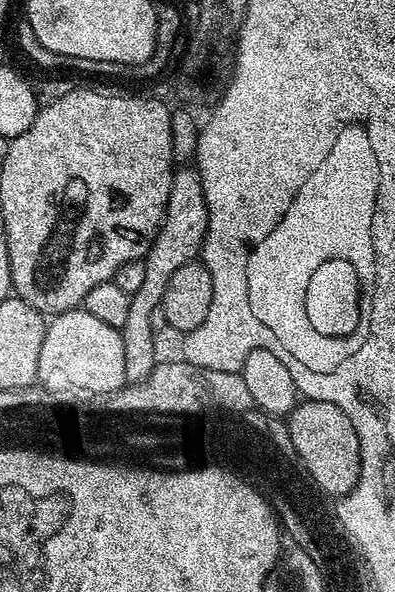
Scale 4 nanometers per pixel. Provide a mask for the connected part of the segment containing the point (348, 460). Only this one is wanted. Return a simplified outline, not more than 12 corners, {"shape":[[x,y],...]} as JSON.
{"shape":[[301,399],[286,423],[306,471],[333,498],[360,477],[353,420]]}

